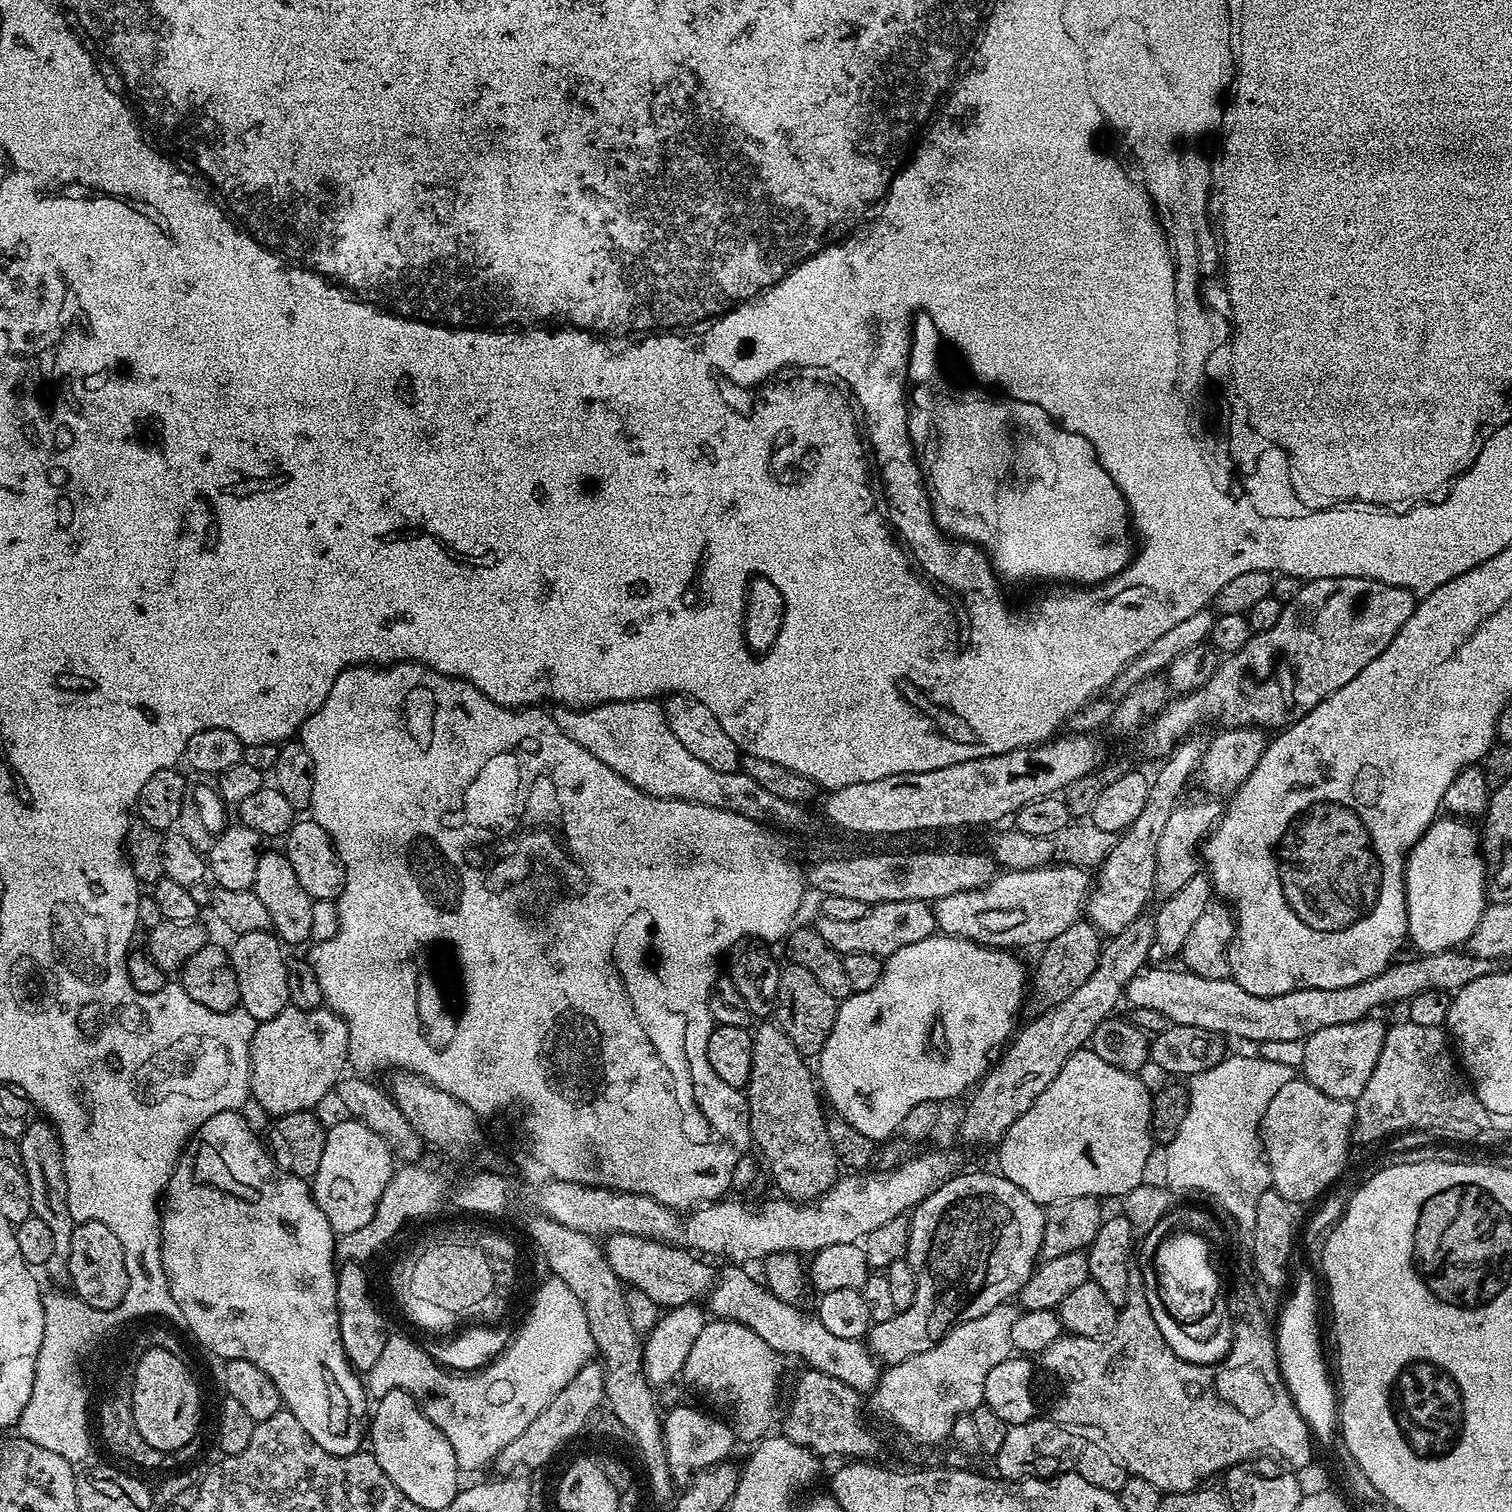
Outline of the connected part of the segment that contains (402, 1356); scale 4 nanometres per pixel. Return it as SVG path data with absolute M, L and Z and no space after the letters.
M549 1275L538 1284L538 1287L531 1293L530 1303L528 1305L528 1317L522 1326L521 1332L517 1337L510 1340L508 1346L500 1353L491 1363L483 1368L475 1371L465 1371L461 1374L459 1371L449 1370L437 1363L437 1360L431 1354L427 1347L415 1344L408 1336L389 1335L386 1346L382 1349L382 1354L378 1358L378 1362L374 1362L372 1369L366 1373L366 1391L369 1397L379 1398L385 1396L391 1388L401 1388L402 1391L410 1393L419 1404L420 1409L426 1414L426 1418L430 1418L430 1422L434 1422L434 1426L438 1426L438 1430L442 1430L442 1434L446 1438L446 1442L450 1442L450 1446L454 1450L454 1458L456 1459L456 1467L461 1473L467 1474L475 1468L484 1468L495 1461L496 1456L502 1450L502 1446L510 1446L510 1442L514 1442L514 1438L518 1438L518 1434L522 1434L522 1430L526 1430L526 1426L530 1426L530 1422L534 1422L534 1418L538 1418L538 1414L542 1414L542 1410L548 1403L556 1397L558 1390L562 1390L562 1386L566 1386L566 1382L570 1382L570 1378L574 1378L574 1374L578 1374L578 1370L582 1370L582 1366L586 1366L597 1355L596 1343L590 1334L590 1326L584 1317L582 1310L582 1302L578 1302L576 1296L570 1294L570 1286L566 1286L566 1282L562 1282L557 1276Z

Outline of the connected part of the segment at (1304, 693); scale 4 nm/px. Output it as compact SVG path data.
M1335 576L1318 578L1303 583L1294 598L1285 603L1282 615L1271 630L1252 635L1242 650L1225 655L1220 661L1214 678L1198 690L1180 694L1168 707L1151 721L1148 732L1148 748L1159 758L1168 753L1186 736L1197 731L1200 724L1221 720L1224 728L1250 728L1259 726L1265 730L1280 730L1302 719L1318 702L1330 698L1334 690L1342 690L1346 682L1358 678L1374 658L1378 658L1394 642L1398 630L1406 626L1406 618L1414 614L1417 597L1402 586L1390 586L1370 578Z

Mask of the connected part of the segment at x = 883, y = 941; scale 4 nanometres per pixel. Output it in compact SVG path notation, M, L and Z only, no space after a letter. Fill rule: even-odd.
M903 900L902 902L882 902L869 907L867 914L855 922L838 922L838 918L825 916L817 919L814 927L822 938L843 957L850 954L874 954L886 958L902 946L922 942L922 938L937 931L936 914L933 905L926 900Z

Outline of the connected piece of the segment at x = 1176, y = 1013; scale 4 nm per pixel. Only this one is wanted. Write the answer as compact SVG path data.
M1449 950L1446 952L1429 952L1417 955L1417 960L1404 960L1393 962L1388 969L1374 978L1366 978L1366 982L1358 982L1354 986L1338 986L1338 990L1322 990L1321 988L1295 988L1292 992L1278 994L1277 996L1259 996L1250 994L1250 990L1242 990L1236 981L1229 978L1202 978L1198 974L1176 968L1145 967L1139 974L1128 981L1126 1000L1132 1008L1145 1008L1146 1010L1159 1010L1166 1014L1169 1024L1182 1026L1202 1026L1202 1030L1210 1030L1213 1034L1221 1034L1226 1038L1237 1036L1240 1040L1261 1040L1264 1044L1292 1044L1303 1042L1310 1034L1318 1034L1325 1026L1342 1026L1350 1022L1369 1019L1375 1008L1383 1004L1396 1004L1414 999L1422 990L1442 990L1449 994L1456 989L1474 982L1474 978L1482 978L1486 974L1497 971L1495 960L1478 958L1467 950Z

